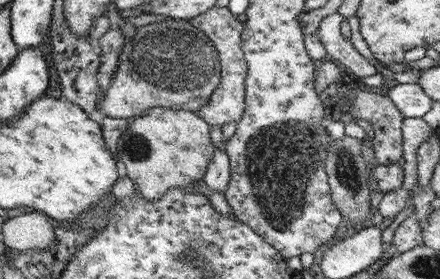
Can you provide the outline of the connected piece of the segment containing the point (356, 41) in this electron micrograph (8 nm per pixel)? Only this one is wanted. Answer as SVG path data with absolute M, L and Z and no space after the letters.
M353 16L353 18L347 18L347 20L349 20L349 28L351 28L351 40L349 40L351 46L357 50L357 54L363 56L363 60L367 60L367 62L377 70L377 74L381 74L381 76L385 76L385 78L389 78L389 80L395 80L397 84L417 84L417 78L419 78L419 72L421 72L421 70L409 70L409 72L393 74L393 72L389 72L387 68L383 68L383 64L379 64L379 60L373 58L369 46L363 42L363 36L361 36L361 32L359 32L359 20L357 20L355 16Z

